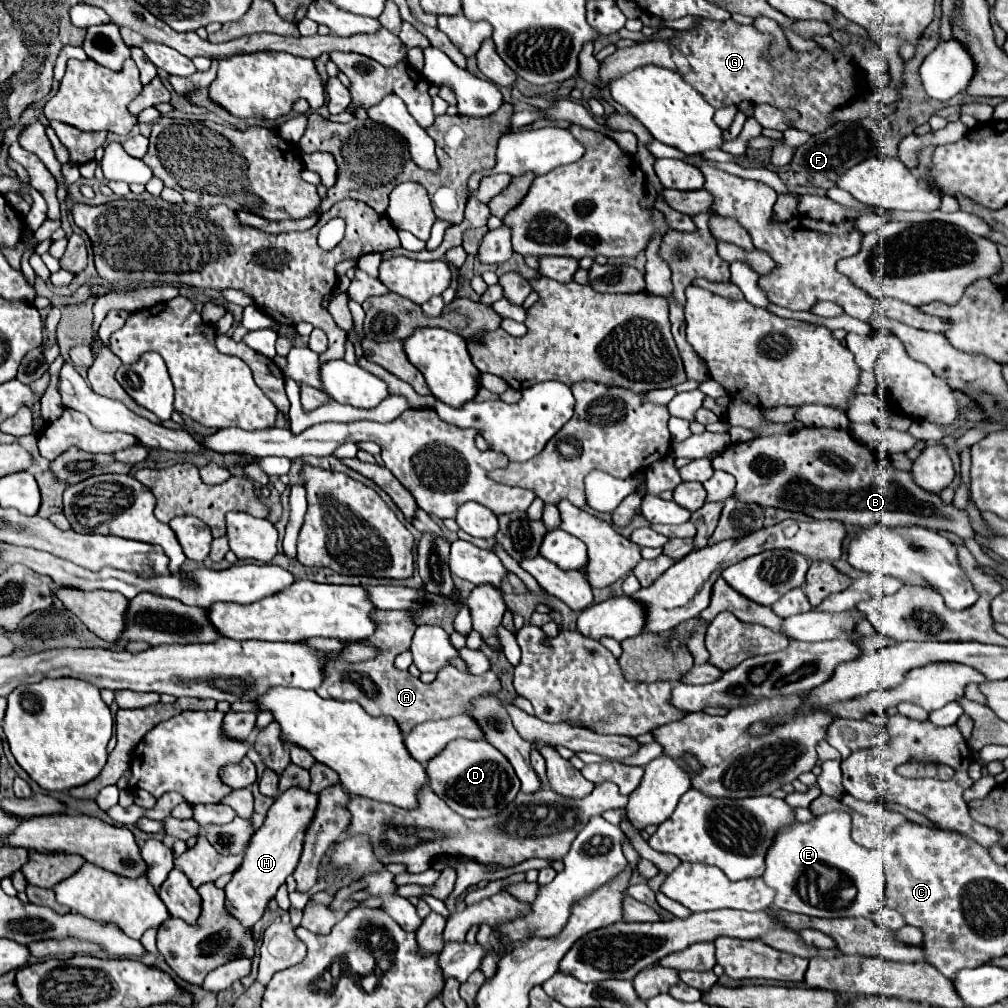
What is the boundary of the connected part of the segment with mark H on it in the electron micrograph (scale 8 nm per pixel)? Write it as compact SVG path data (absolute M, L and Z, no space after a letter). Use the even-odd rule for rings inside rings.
M292 787L274 801L264 825L256 831L256 837L252 837L252 845L248 845L244 851L242 865L232 873L230 883L224 887L226 909L242 923L242 927L252 931L256 921L260 921L264 915L268 901L276 895L278 887L286 881L288 875L294 873L300 859L304 829L308 829L308 821L312 821L312 809L316 809L314 793Z

